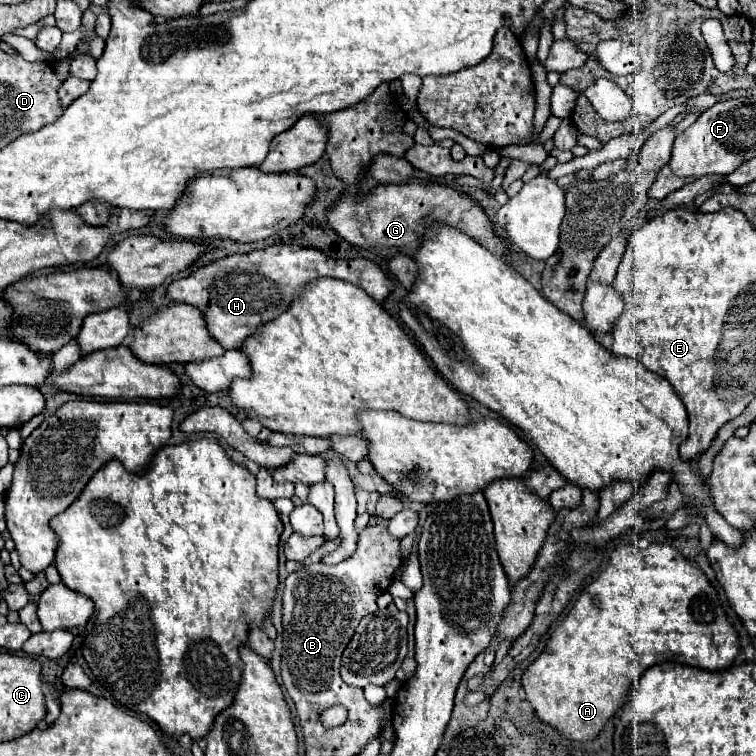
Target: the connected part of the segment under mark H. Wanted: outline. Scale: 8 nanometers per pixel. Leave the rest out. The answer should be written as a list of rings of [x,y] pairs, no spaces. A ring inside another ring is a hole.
[[[280,243],[250,251],[248,255],[230,255],[200,267],[196,273],[174,281],[168,287],[168,295],[176,303],[196,305],[202,311],[212,337],[224,349],[240,349],[262,325],[288,311],[292,301],[300,297],[302,289],[320,277],[350,281],[376,301],[384,301],[392,291],[390,277],[368,259],[332,259],[312,247]]]

